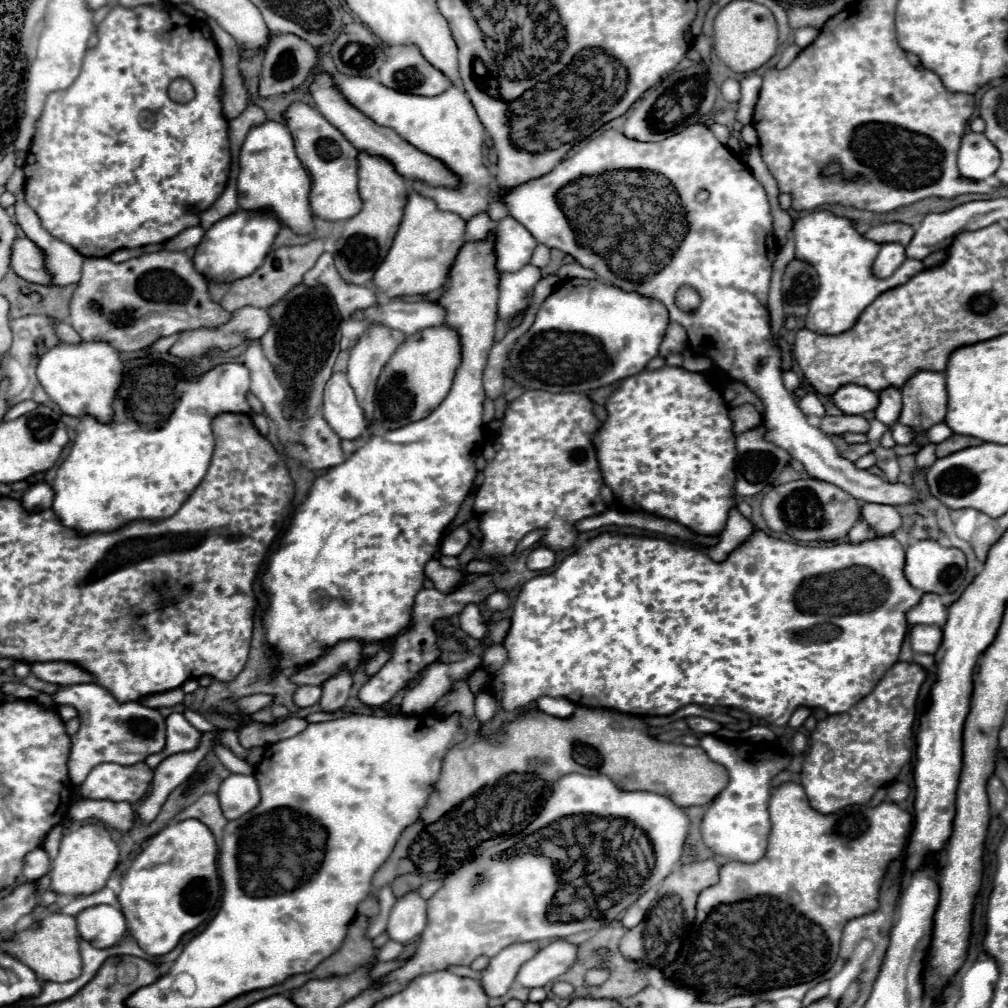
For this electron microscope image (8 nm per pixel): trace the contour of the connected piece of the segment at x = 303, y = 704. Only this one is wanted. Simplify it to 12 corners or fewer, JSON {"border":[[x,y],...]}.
{"border":[[300,686],[294,704],[308,708],[322,696],[320,686]]}

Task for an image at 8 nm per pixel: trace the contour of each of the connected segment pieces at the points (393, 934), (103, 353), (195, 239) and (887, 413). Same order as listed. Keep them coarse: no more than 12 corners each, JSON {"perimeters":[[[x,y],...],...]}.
{"perimeters":[[[418,892],[396,900],[388,936],[416,940],[426,926],[426,900]],[[104,342],[56,346],[38,364],[68,416],[112,422],[124,362]],[[200,226],[188,228],[164,244],[164,250],[184,252],[198,246]],[[888,386],[878,396],[876,418],[886,426],[900,414],[900,390]]]}

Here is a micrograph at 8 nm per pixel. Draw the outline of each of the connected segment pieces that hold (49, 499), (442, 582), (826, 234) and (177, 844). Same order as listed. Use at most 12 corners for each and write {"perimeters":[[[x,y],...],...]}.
{"perimeters":[[[48,482],[34,484],[22,504],[28,510],[44,510],[54,502]],[[434,558],[424,572],[440,592],[452,592],[464,578]],[[816,210],[794,224],[796,258],[820,288],[806,328],[846,332],[880,294],[924,270],[872,276],[880,246]],[[200,820],[154,834],[118,894],[132,938],[168,954],[220,900]]]}

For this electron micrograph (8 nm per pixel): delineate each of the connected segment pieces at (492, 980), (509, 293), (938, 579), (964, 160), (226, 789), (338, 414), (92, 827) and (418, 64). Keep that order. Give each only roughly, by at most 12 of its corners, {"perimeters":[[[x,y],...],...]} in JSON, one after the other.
{"perimeters":[[[534,942],[506,946],[486,970],[488,996],[508,992],[524,962],[538,952]],[[526,264],[500,276],[498,316],[528,306],[540,268]],[[936,540],[906,550],[904,576],[922,590],[958,590],[966,558]],[[964,134],[958,170],[986,180],[1000,152],[984,134]],[[230,774],[218,790],[226,820],[256,808],[254,776]],[[344,372],[324,386],[322,416],[342,440],[370,434]],[[100,824],[60,842],[50,890],[94,894],[118,866],[118,846]],[[414,44],[386,60],[392,90],[438,96],[454,86]]]}

